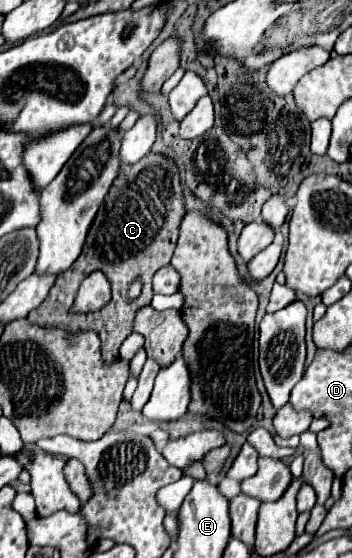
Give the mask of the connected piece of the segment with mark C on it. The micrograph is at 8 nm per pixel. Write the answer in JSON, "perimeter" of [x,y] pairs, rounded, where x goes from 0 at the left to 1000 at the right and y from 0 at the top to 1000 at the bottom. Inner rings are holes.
{"perimeter":[[[418,274],[384,296],[344,296],[344,310],[315,332],[298,364],[253,410],[236,453],[213,475],[190,482],[190,489],[168,489],[134,536],[82,565],[82,575],[116,586],[173,586],[196,597],[219,590],[276,593],[287,604],[293,647],[321,651],[338,640],[344,615],[378,597],[384,561],[429,543],[429,500],[440,486],[486,468],[509,425],[509,396],[520,396],[520,385],[520,328],[509,317],[509,299],[491,285],[457,274]],[[264,486],[287,486],[315,504],[315,539],[276,561],[196,561],[230,504]],[[389,496],[406,496],[406,522],[378,543],[366,543],[361,518]]]}

